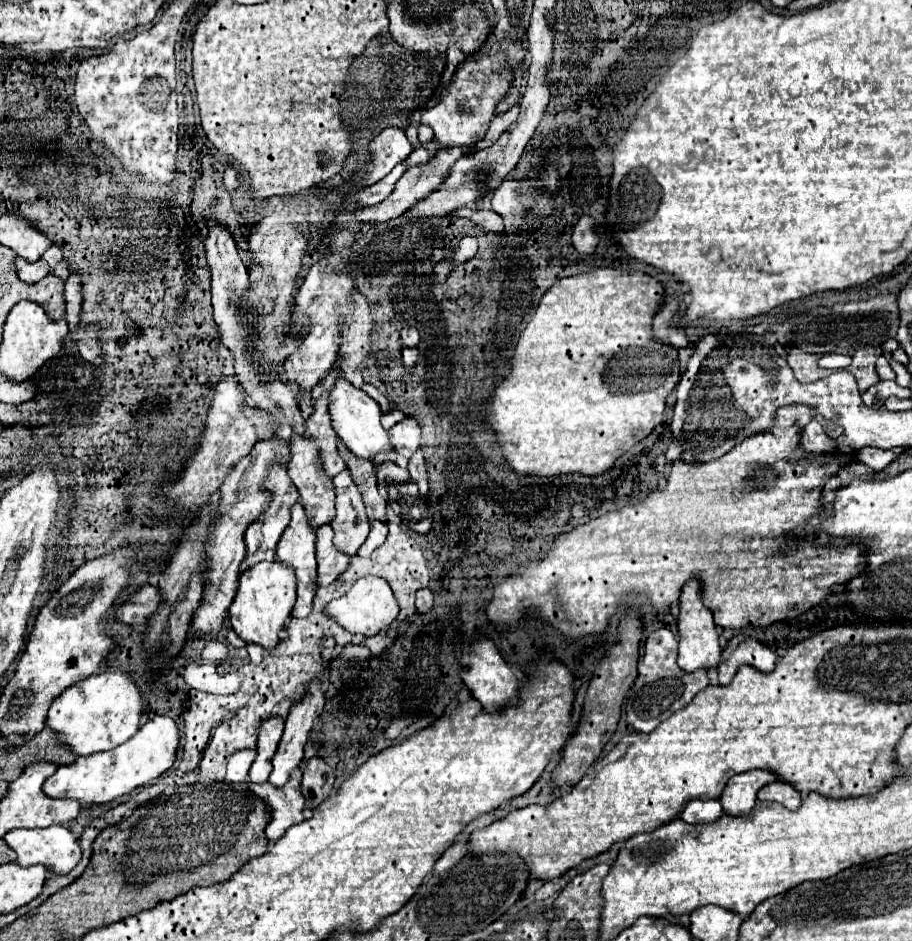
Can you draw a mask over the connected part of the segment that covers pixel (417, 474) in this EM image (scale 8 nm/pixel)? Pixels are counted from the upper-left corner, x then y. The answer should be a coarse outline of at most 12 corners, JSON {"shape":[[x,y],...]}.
{"shape":[[422,449],[410,457],[408,471],[422,495],[428,495],[428,473]]}

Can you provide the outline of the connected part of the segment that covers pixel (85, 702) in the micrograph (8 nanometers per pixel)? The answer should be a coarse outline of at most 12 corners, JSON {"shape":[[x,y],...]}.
{"shape":[[102,671],[56,697],[46,725],[76,757],[138,731],[142,693]]}

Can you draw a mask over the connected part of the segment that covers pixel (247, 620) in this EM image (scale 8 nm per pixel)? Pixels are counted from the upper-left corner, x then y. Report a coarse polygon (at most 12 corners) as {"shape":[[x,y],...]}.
{"shape":[[260,561],[238,579],[232,629],[274,649],[296,601],[292,567]]}

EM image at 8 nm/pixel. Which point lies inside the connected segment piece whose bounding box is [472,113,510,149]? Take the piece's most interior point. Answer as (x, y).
(500, 124)

